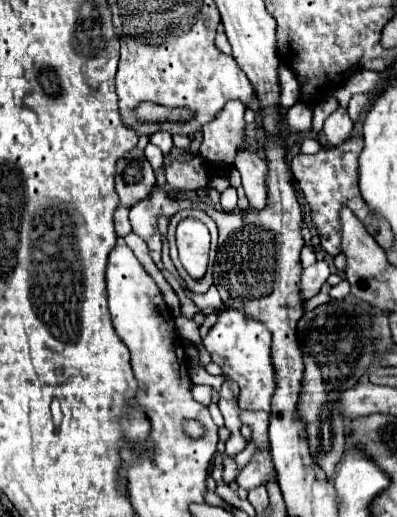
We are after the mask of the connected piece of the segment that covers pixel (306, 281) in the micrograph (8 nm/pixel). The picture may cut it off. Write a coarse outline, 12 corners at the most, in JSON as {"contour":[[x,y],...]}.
{"contour":[[316,261],[304,269],[300,297],[318,295],[328,279],[326,261]]}

